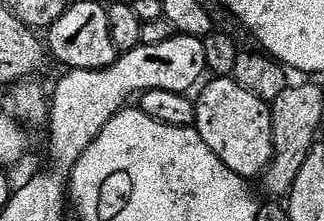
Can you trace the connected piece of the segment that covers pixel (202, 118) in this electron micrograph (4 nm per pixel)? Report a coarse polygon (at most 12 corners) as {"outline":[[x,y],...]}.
{"outline":[[213,79],[198,131],[221,162],[263,177],[278,152],[269,101]]}

